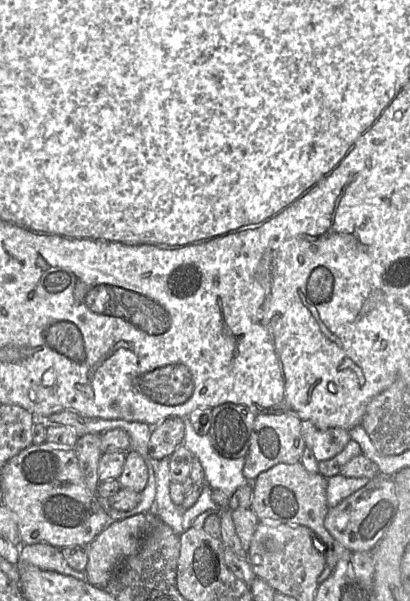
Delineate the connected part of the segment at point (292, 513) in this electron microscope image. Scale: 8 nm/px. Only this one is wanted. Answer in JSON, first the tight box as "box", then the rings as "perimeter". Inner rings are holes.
{"box":[250,461,350,570],"perimeter":[[[299,461],[293,464],[280,463],[264,471],[251,482],[253,495],[250,508],[260,522],[267,524],[289,524],[308,527],[318,540],[331,570],[350,550],[341,545],[326,529],[325,517],[329,511],[326,499],[327,478],[319,472],[308,472]]]}

